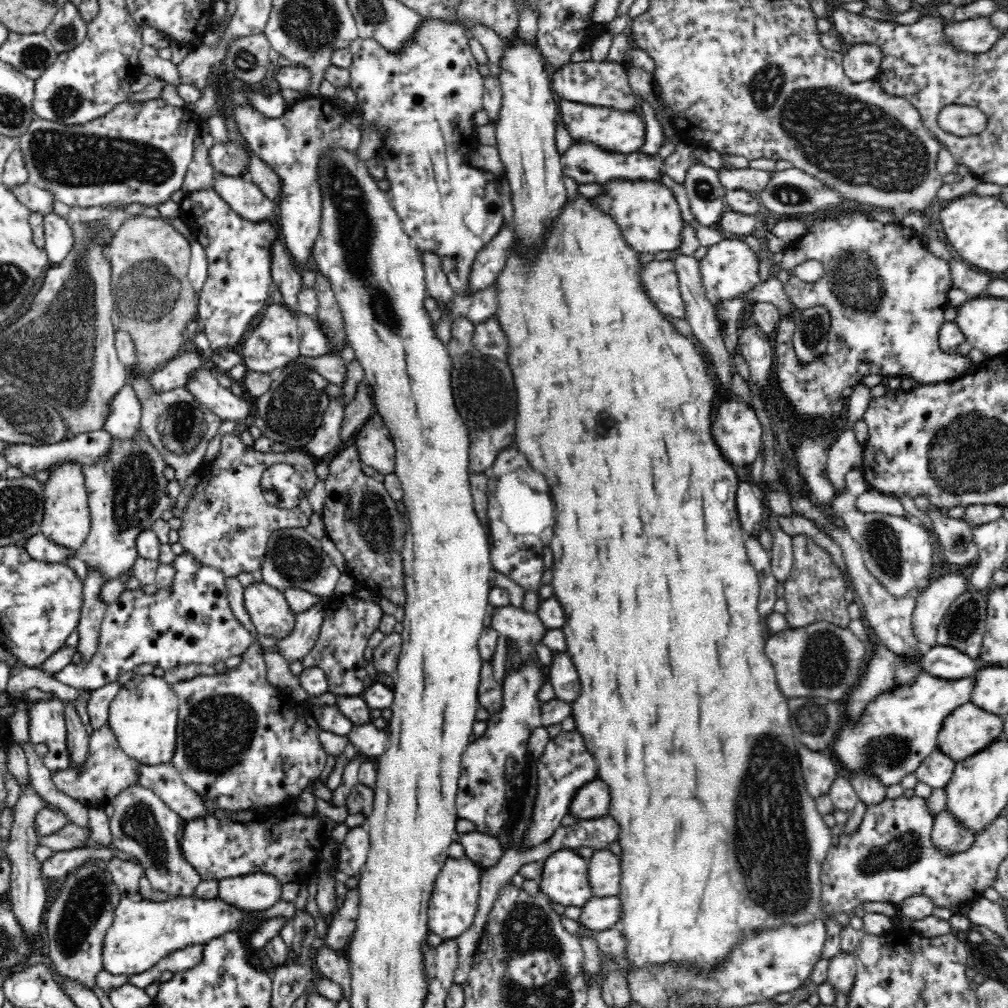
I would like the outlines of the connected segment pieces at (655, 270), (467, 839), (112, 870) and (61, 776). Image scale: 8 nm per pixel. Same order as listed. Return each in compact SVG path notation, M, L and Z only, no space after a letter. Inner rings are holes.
M672 258L653 260L642 266L643 288L652 303L665 315L686 319L686 307Z
M475 830L471 833L456 834L455 840L462 844L466 856L485 870L498 864L498 860L504 856L504 847L494 835Z
M112 857L106 862L106 867L121 895L137 898L139 892L138 880L143 875L143 869L140 864L135 861Z
M104 724L102 728L93 730L89 736L87 757L80 770L60 770L52 772L52 776L50 776L52 783L60 792L71 796L74 800L83 802L87 808L97 806L97 808L104 809L108 804L112 804L114 798L122 790L137 784L136 772L139 770L139 763L120 748L109 724Z

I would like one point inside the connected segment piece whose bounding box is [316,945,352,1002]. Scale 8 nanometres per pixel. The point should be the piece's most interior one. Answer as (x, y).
(332, 966)

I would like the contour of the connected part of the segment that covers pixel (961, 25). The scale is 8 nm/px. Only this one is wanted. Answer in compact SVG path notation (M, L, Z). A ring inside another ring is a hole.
M988 16L974 20L954 21L945 26L945 42L955 50L972 56L992 49L1004 32L990 24Z

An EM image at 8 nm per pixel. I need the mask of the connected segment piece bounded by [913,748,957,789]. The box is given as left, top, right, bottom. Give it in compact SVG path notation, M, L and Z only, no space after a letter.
M939 748L934 749L913 773L919 782L934 788L945 788L952 778L957 762Z

